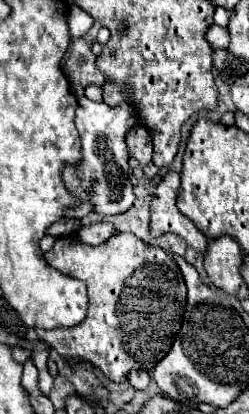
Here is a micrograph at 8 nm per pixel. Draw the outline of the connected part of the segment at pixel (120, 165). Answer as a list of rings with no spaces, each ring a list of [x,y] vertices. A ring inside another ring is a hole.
[[[86,96],[78,100],[76,128],[82,140],[82,164],[80,170],[66,168],[64,182],[82,202],[92,202],[100,214],[120,214],[126,212],[134,202],[132,182],[128,176],[128,152],[126,152],[126,132],[136,124],[134,108],[120,104],[108,108],[102,102],[92,102]]]

